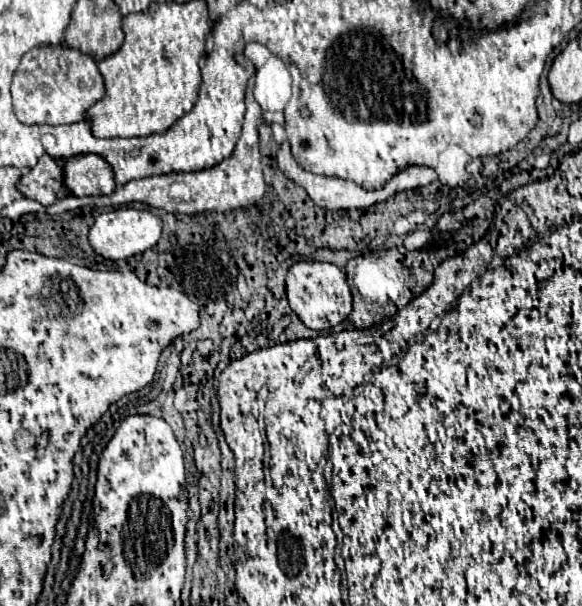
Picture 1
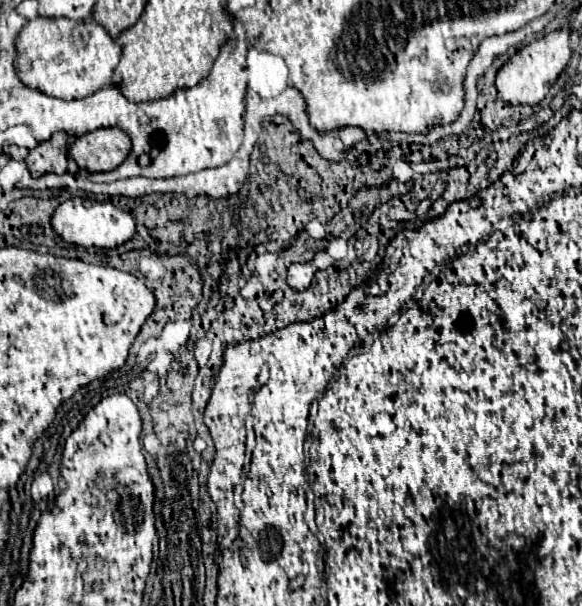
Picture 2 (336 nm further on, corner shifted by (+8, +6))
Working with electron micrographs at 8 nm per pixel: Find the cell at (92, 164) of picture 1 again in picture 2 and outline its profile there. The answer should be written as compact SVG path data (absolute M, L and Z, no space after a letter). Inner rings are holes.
M117 127L95 129L73 141L69 147L69 157L77 161L79 169L93 171L113 171L131 153L131 139L125 131Z

